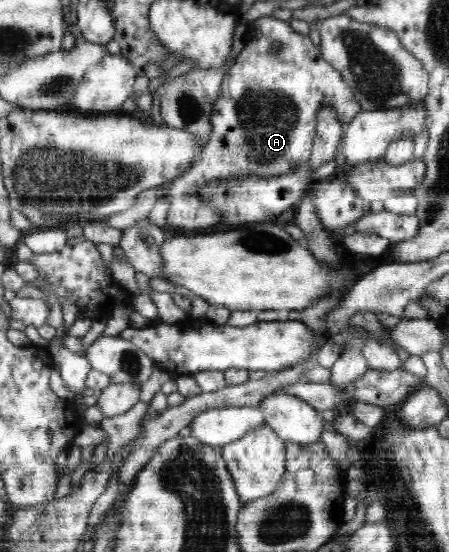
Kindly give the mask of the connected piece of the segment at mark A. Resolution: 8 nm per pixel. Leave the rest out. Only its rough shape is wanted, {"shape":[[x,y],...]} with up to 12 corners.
{"shape":[[252,21],[198,161],[105,224],[169,202],[166,233],[212,230],[197,190],[310,160],[315,117],[361,111],[290,23]]}

